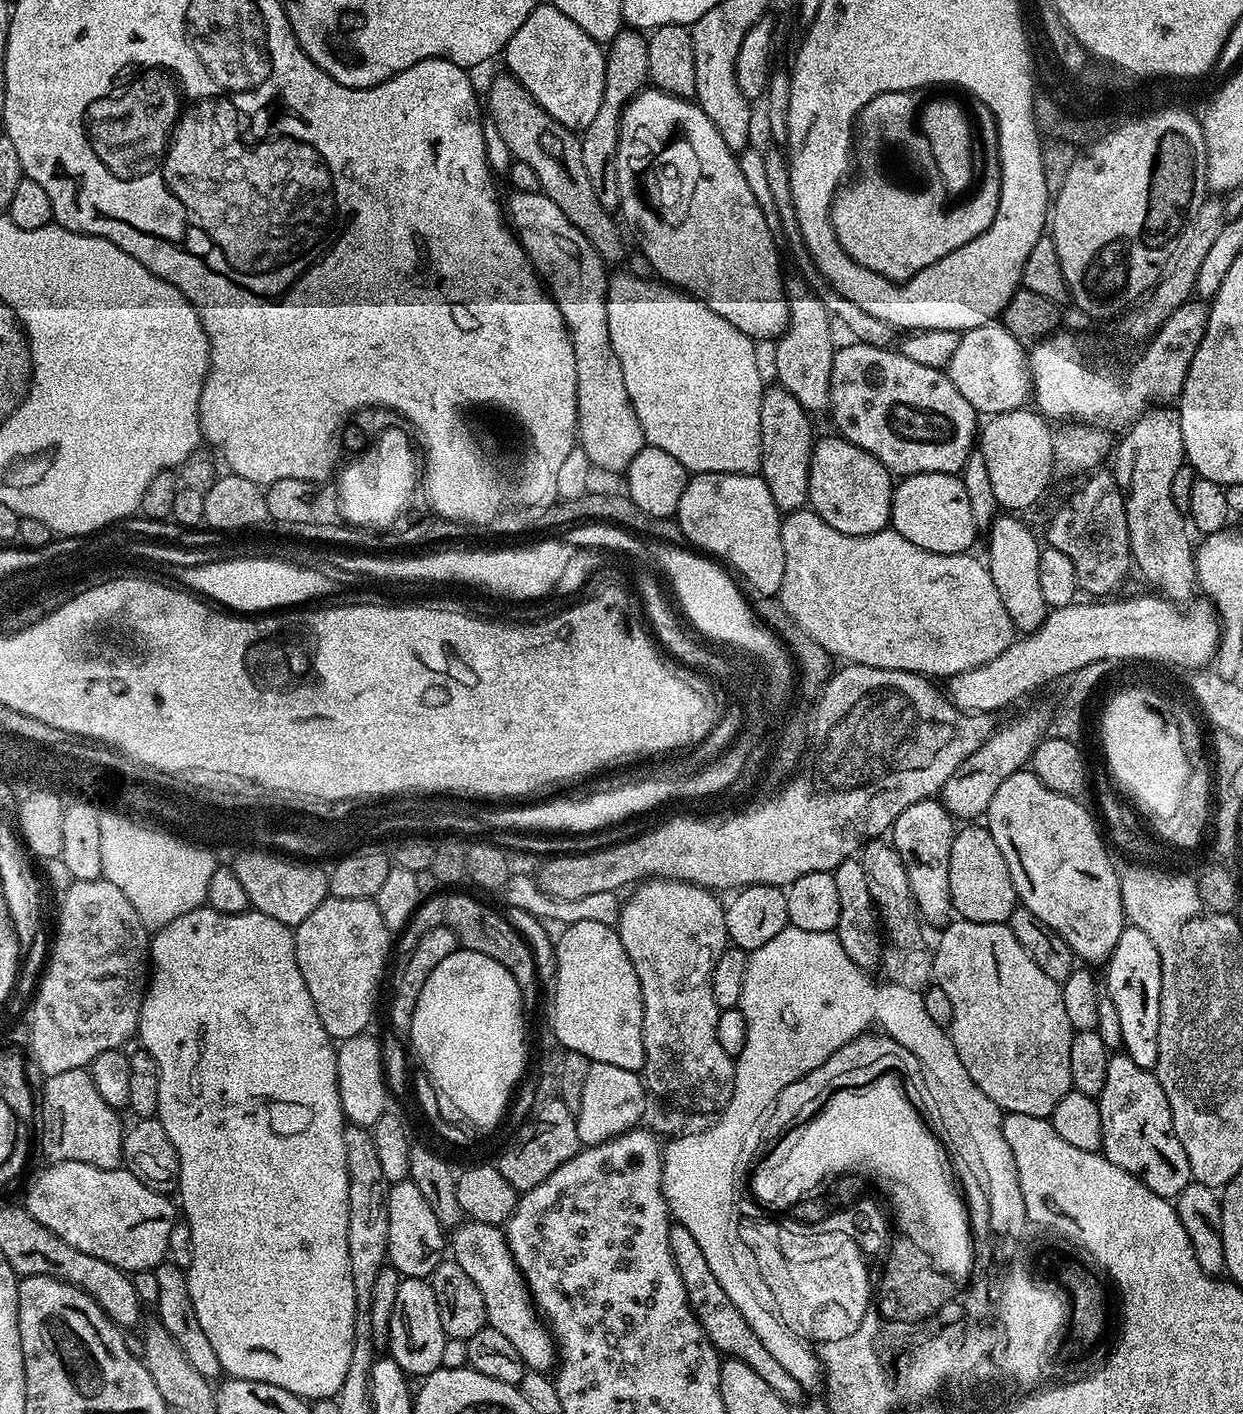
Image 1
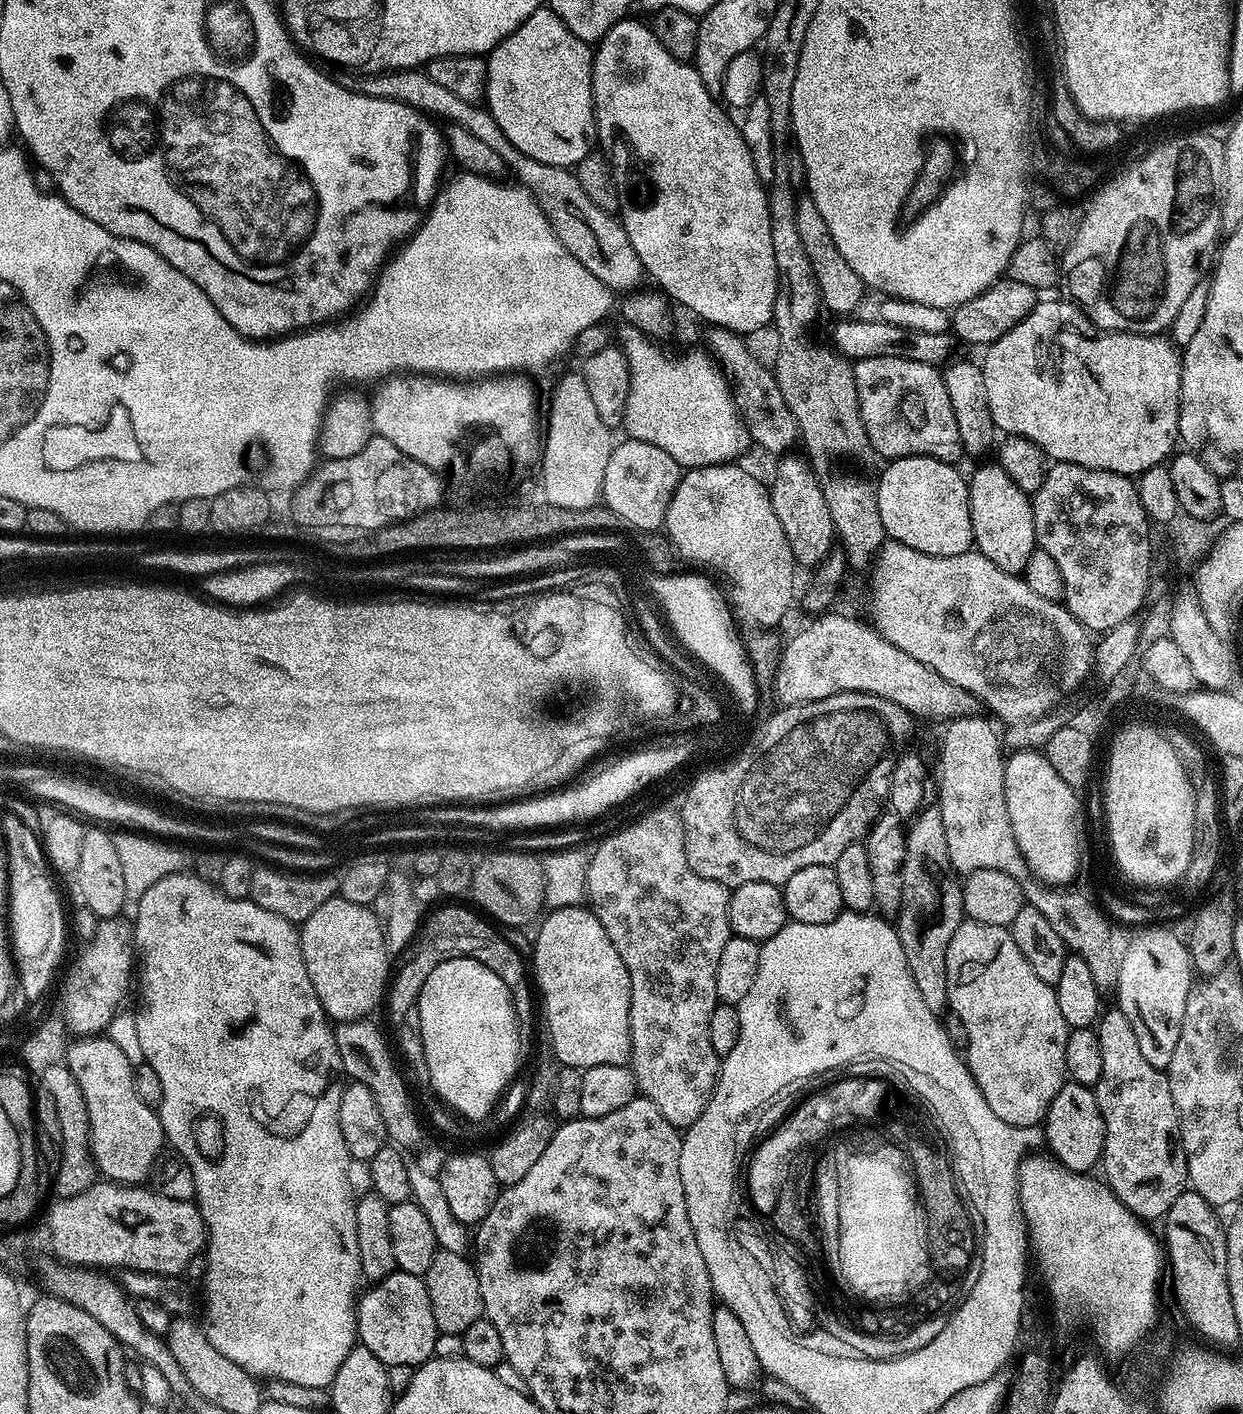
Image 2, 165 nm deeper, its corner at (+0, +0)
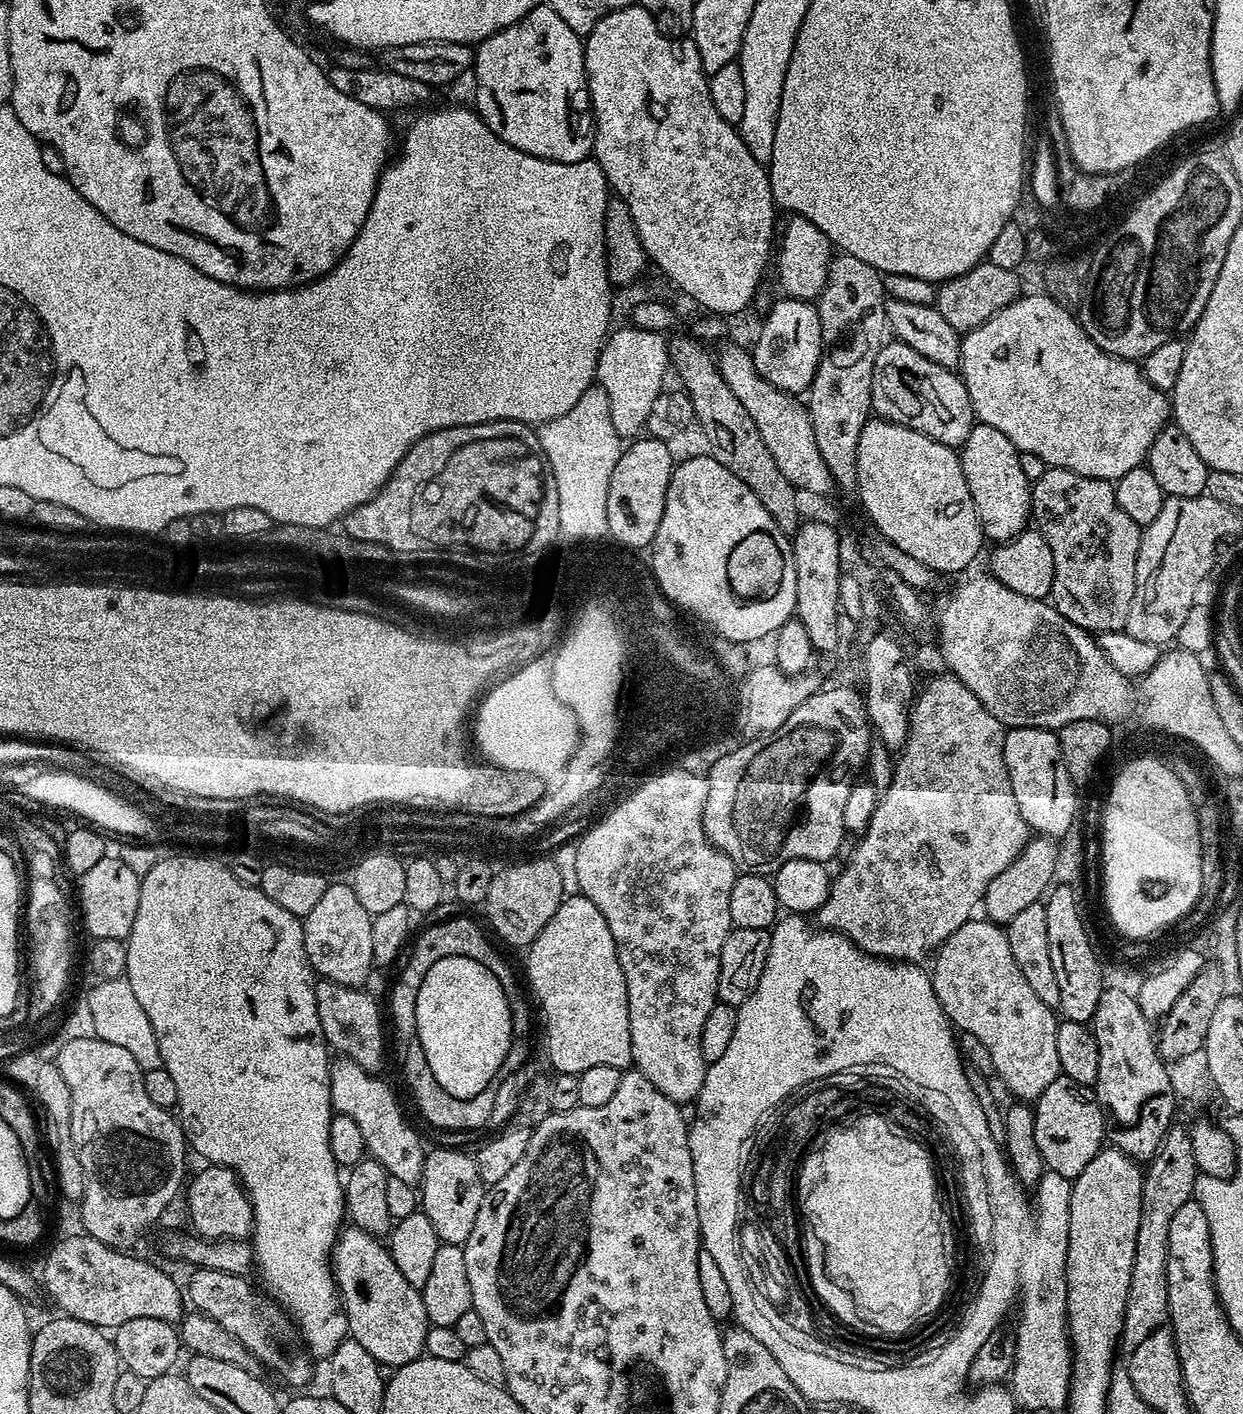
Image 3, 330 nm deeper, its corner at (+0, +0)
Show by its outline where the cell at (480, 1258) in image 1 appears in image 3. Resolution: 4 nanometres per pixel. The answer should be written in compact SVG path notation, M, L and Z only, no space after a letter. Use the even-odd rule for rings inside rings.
M337 1059L331 1065L330 1098L333 1113L352 1118L358 1130L362 1130L364 1147L371 1159L388 1171L389 1176L399 1178L402 1182L416 1186L424 1169L426 1147L420 1136L408 1125L396 1096L388 1084L383 1084L379 1075L367 1072L358 1062Z

